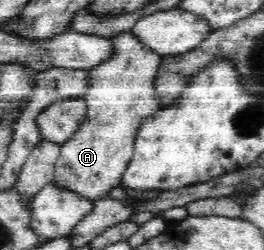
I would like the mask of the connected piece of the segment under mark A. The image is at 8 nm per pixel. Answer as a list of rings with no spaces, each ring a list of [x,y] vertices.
[[[123,31],[109,39],[111,53],[87,73],[87,88],[82,98],[87,104],[86,120],[83,120],[74,137],[61,144],[58,160],[55,164],[53,182],[62,188],[71,190],[88,200],[107,198],[108,192],[121,183],[122,175],[129,166],[134,152],[135,138],[142,123],[152,117],[163,105],[156,92],[156,76],[160,72],[164,55],[142,43],[134,32]]]

